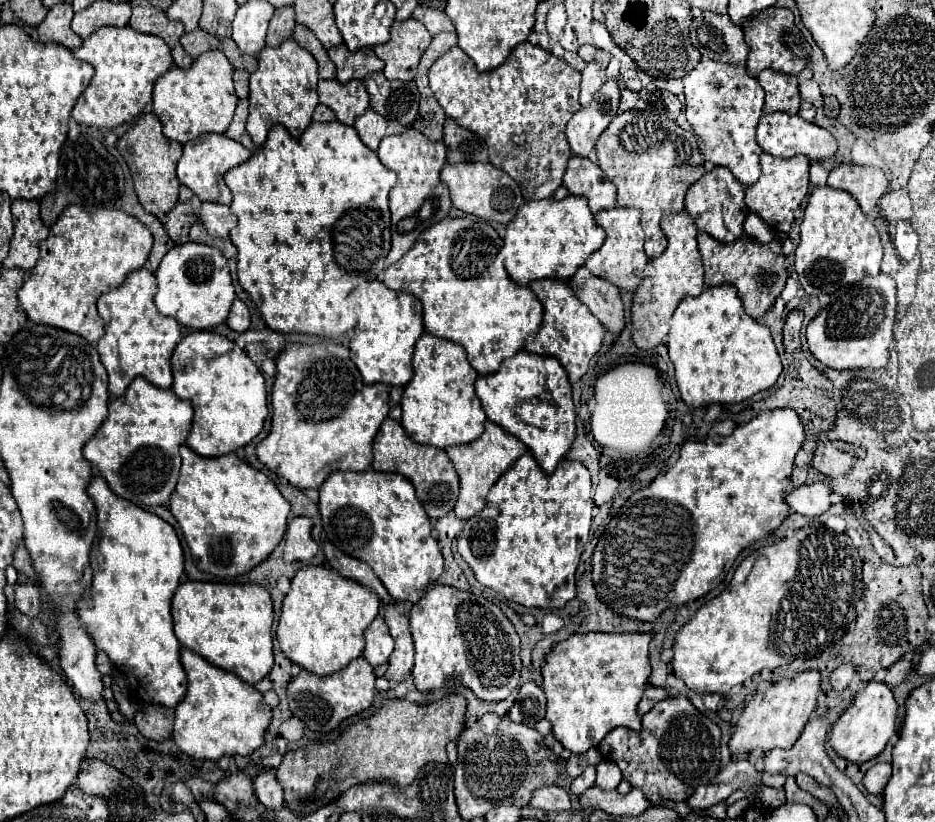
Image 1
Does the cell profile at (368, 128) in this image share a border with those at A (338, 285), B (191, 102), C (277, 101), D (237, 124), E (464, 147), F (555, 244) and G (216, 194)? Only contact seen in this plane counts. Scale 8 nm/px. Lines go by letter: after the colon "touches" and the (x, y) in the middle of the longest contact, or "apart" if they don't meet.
A: touches (362, 141)
B: apart
C: apart
D: apart
E: apart
F: apart
G: apart

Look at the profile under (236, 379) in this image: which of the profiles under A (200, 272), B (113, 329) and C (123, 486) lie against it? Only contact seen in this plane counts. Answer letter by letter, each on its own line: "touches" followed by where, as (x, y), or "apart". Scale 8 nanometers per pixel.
A: touches (201, 330)
B: touches (170, 362)
C: touches (192, 410)

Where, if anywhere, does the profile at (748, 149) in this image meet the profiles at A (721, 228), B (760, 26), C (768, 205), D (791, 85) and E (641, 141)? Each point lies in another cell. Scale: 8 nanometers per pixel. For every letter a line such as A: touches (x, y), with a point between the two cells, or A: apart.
A: touches (732, 174)
B: touches (747, 72)
C: touches (760, 171)
D: touches (763, 94)
E: touches (696, 137)

